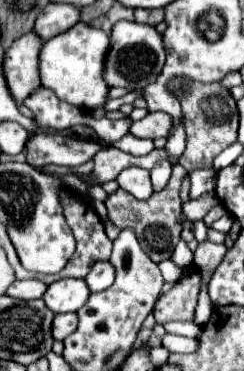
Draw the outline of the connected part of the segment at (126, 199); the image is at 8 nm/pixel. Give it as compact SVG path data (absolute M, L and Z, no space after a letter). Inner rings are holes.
M174 165L168 185L154 193L152 199L148 201L140 201L136 197L132 197L128 191L118 189L116 193L108 195L108 199L104 201L106 209L108 209L108 219L118 227L118 229L134 229L136 237L140 241L140 247L144 249L144 253L154 261L160 263L164 259L170 259L176 243L180 241L180 233L182 233L182 223L180 223L180 215L182 215L182 199L180 199L180 185L182 179L188 175L188 171L184 171L182 165Z

